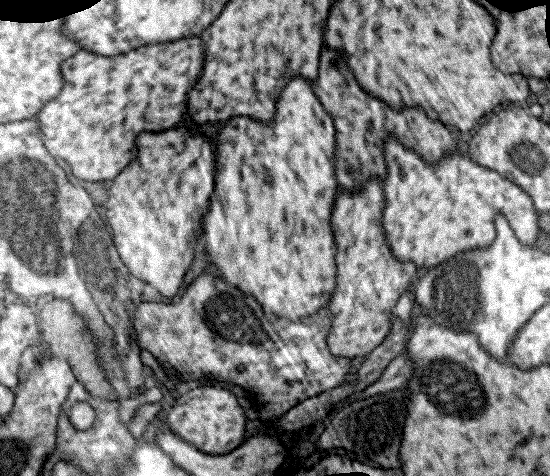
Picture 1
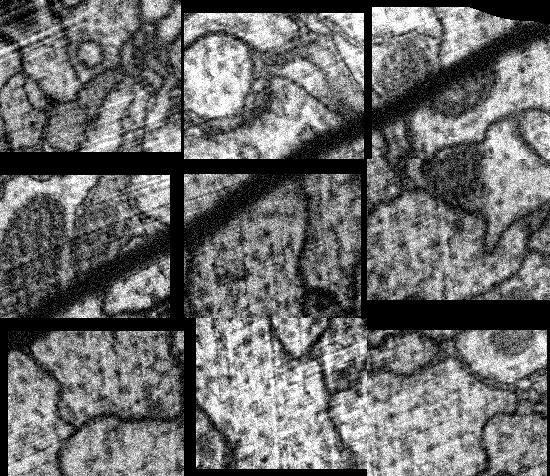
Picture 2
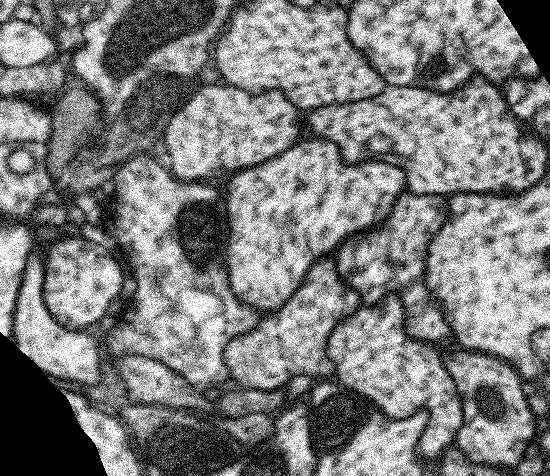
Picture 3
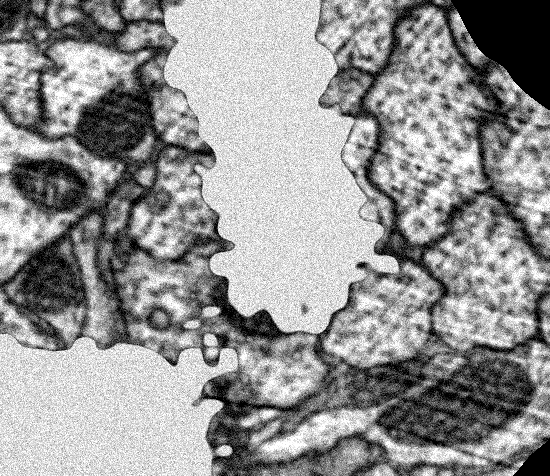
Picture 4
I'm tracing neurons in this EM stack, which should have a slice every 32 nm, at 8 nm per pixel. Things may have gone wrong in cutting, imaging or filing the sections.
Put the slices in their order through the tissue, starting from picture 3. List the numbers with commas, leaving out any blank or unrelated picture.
3, 1, 2, 4

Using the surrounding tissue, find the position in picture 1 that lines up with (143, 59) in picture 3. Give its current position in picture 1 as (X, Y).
(55, 238)

